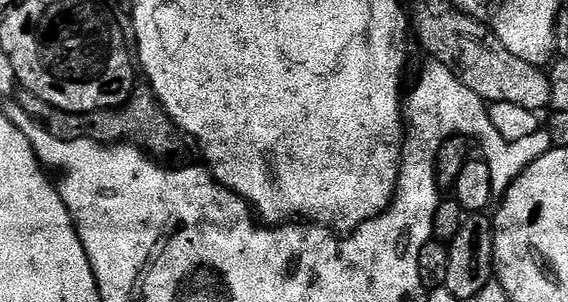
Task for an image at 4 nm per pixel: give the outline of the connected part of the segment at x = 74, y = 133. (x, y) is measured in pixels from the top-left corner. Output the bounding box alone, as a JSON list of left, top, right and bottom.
[18,90,185,166]

